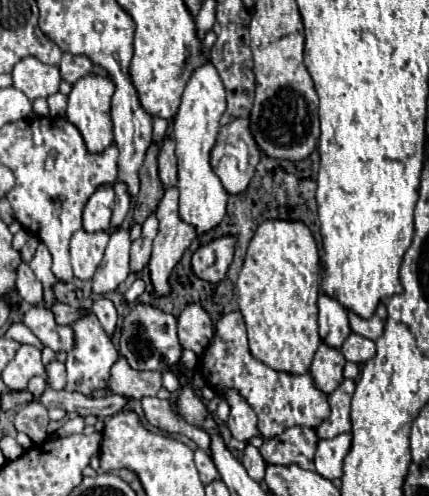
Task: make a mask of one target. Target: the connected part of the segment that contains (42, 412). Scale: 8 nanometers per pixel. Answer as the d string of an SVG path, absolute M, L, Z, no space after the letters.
M30 402L24 408L20 408L20 412L16 414L16 430L24 432L32 438L32 442L44 442L48 438L48 412L42 404Z

